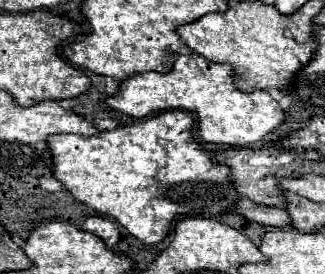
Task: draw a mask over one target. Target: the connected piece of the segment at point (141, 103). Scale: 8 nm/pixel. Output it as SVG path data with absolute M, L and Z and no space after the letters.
M175 54L175 64L167 72L143 72L119 82L119 90L107 96L111 110L131 118L143 118L163 110L185 110L197 120L197 136L203 142L225 146L249 146L283 122L283 110L265 90L241 92L231 80L231 68L207 64L199 54Z

